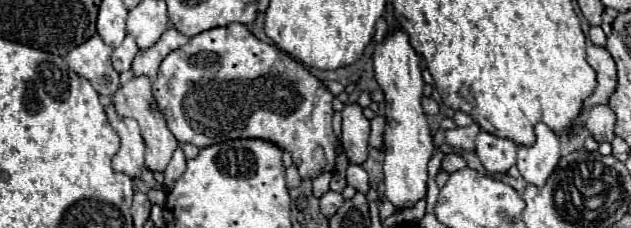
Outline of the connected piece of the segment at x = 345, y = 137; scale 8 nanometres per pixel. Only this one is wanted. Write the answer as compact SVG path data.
M346 104L342 110L342 148L350 164L362 164L368 156L370 120L362 114L360 104Z

